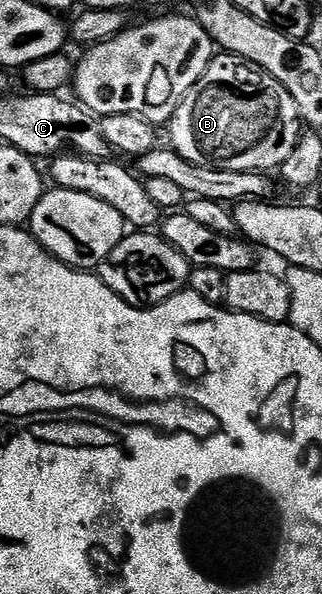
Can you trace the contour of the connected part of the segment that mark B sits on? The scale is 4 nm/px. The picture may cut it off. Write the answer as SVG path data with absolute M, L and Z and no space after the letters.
M219 53L175 110L169 130L170 146L185 161L213 169L271 173L274 167L282 168L293 153L301 120L293 97L281 81L245 57Z

